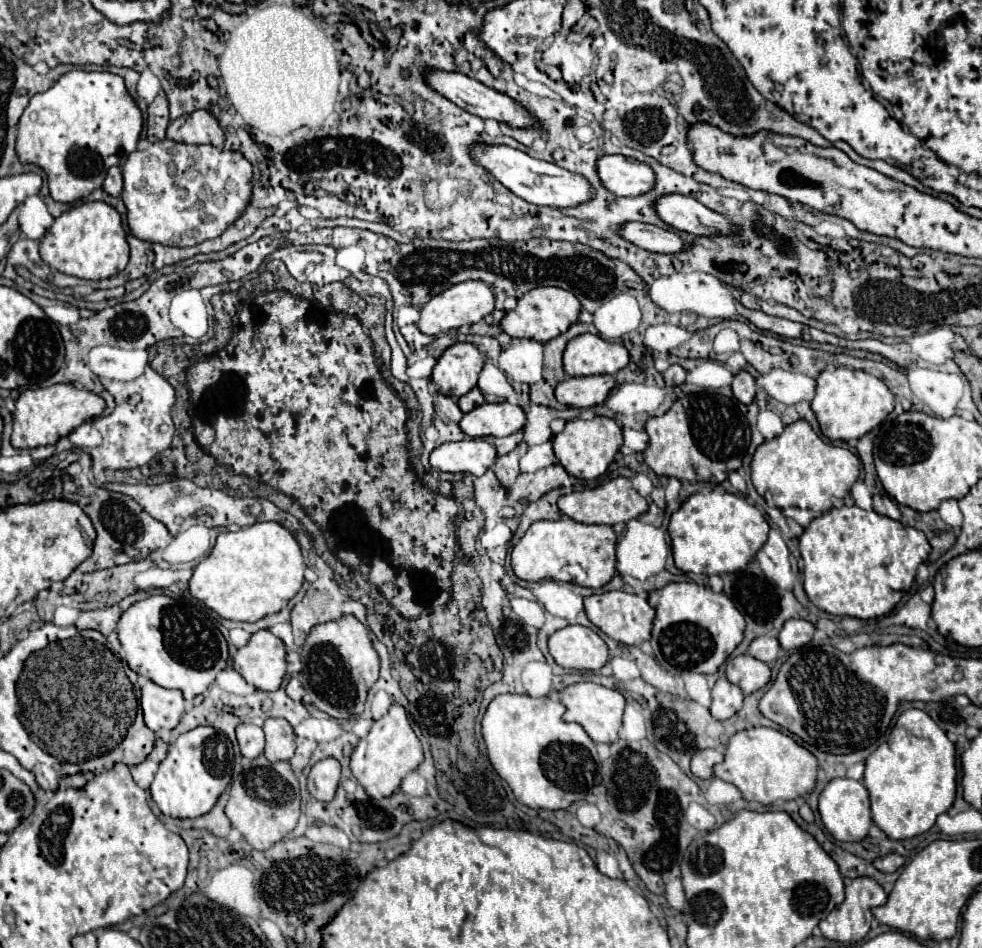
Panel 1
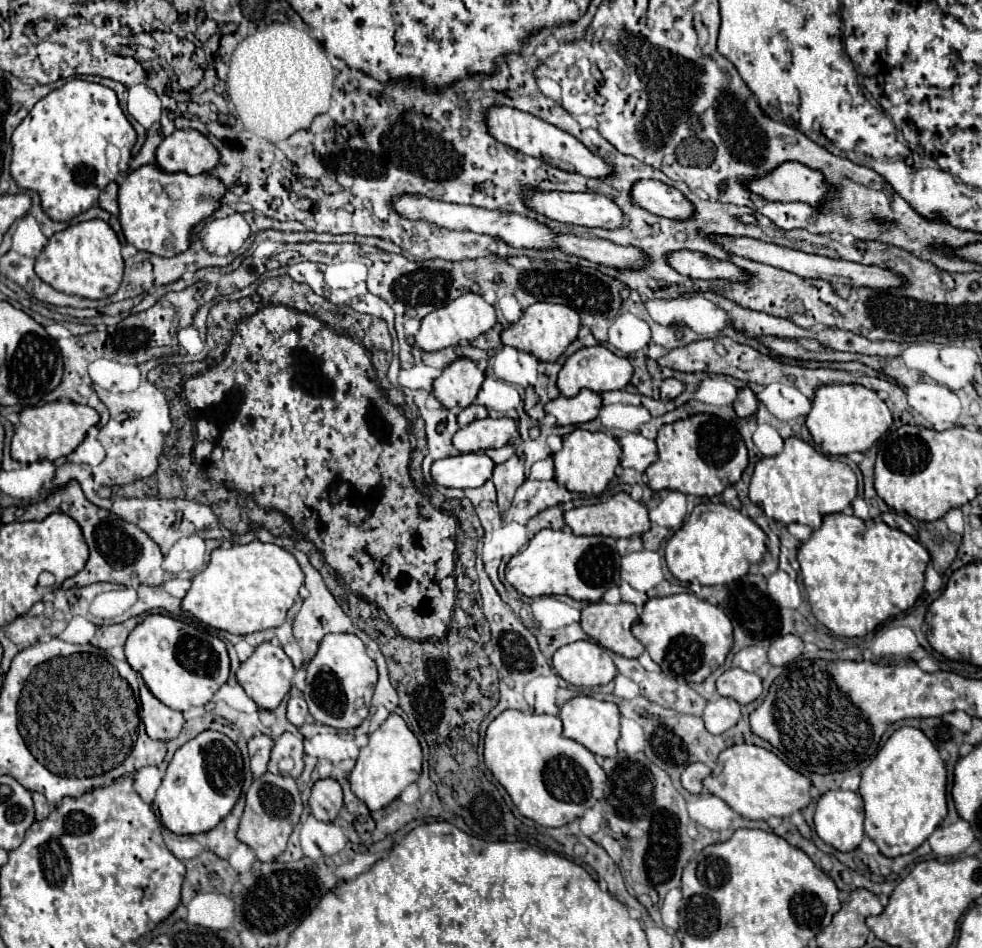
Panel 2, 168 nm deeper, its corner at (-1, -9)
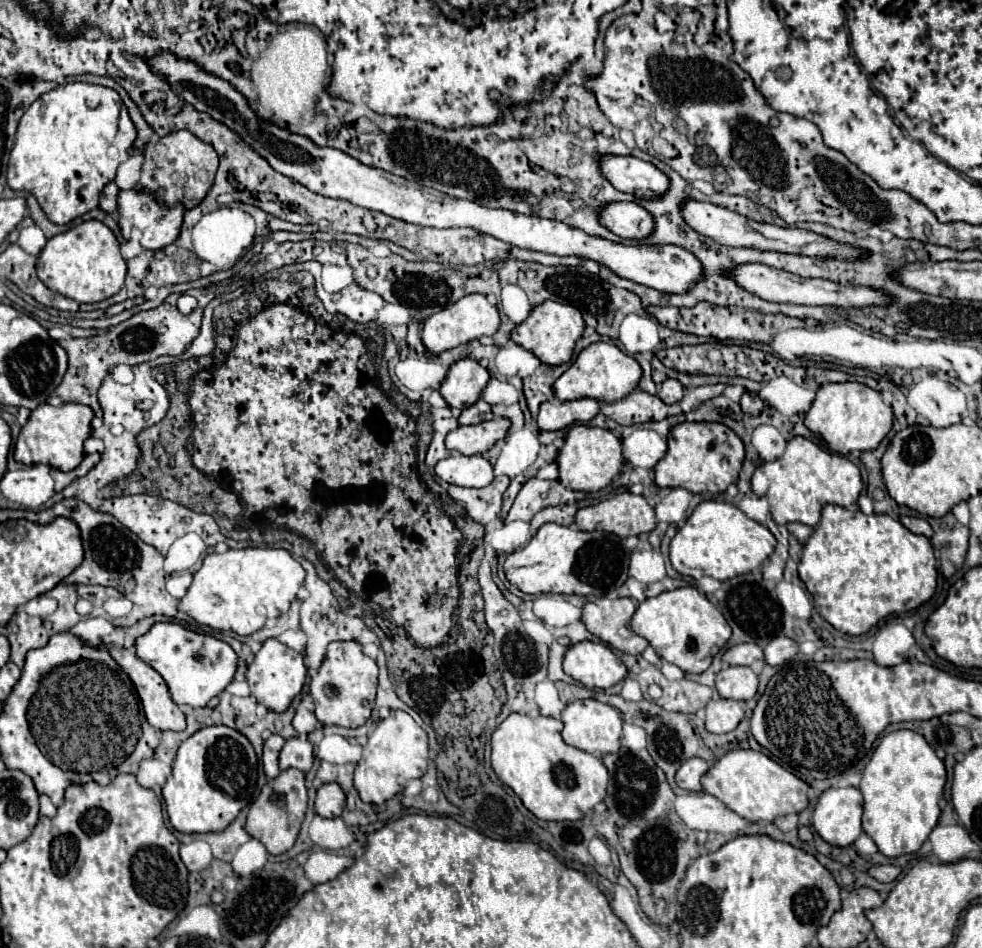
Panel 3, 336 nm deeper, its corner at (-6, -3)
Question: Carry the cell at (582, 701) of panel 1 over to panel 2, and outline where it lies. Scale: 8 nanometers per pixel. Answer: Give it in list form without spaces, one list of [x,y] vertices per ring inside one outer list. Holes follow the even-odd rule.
[[[577,695],[569,699],[559,713],[563,721],[563,737],[575,739],[577,743],[585,745],[591,753],[603,757],[617,755],[617,739],[619,739],[619,707],[609,701],[599,701],[589,695]]]

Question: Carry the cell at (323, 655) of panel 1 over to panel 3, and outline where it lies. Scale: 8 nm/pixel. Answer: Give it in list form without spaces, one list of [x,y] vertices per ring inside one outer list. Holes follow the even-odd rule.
[[[354,641],[330,643],[326,659],[318,675],[310,681],[310,695],[316,705],[316,719],[322,725],[360,727],[368,721],[378,685],[378,667],[374,659],[362,653],[362,647]]]

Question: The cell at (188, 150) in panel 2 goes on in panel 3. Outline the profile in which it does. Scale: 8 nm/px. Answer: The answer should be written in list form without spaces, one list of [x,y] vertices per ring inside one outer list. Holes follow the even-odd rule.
[[[174,131],[156,143],[150,141],[144,149],[144,163],[140,167],[140,181],[134,185],[136,191],[150,191],[158,203],[168,207],[182,205],[186,211],[200,205],[208,189],[214,183],[218,169],[218,155],[208,145],[194,137],[190,131]]]

